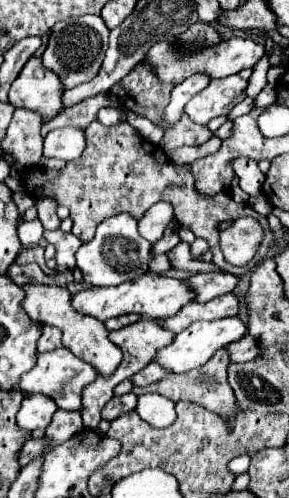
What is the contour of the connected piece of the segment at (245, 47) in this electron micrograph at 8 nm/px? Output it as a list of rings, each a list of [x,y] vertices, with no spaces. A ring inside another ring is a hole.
[[[242,38],[222,40],[218,46],[200,50],[200,52],[176,52],[170,40],[162,40],[162,42],[154,44],[154,46],[148,50],[146,60],[148,60],[150,64],[154,64],[156,74],[158,74],[158,78],[160,78],[162,82],[180,84],[184,78],[188,78],[190,74],[196,74],[196,72],[208,74],[210,78],[224,78],[224,76],[238,74],[238,72],[244,70],[244,68],[252,68],[264,54],[266,54],[264,44],[254,42],[254,40],[250,40],[250,38],[246,38],[246,40],[242,40]]]

